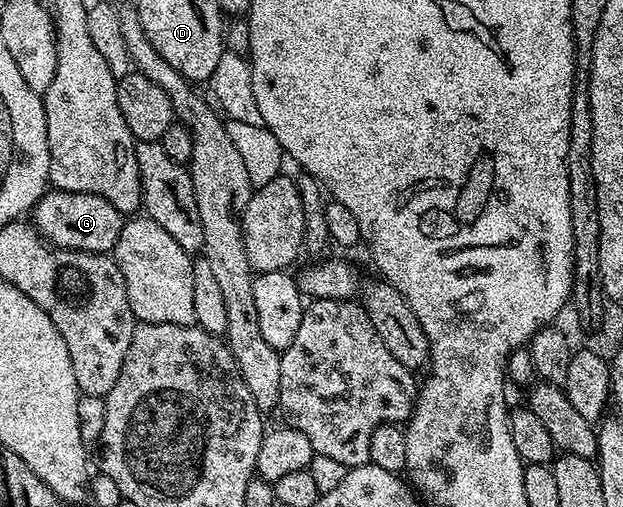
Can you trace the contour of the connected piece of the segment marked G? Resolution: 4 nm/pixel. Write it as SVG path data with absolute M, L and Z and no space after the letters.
M49 189L36 201L30 211L30 222L45 243L57 250L81 250L91 254L115 251L122 232L125 215L120 214L108 200L97 194Z

